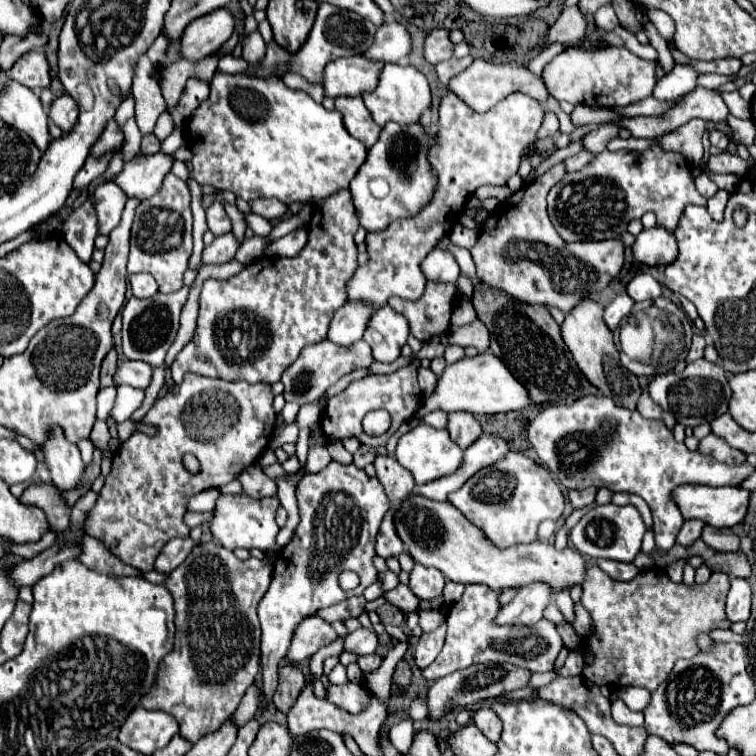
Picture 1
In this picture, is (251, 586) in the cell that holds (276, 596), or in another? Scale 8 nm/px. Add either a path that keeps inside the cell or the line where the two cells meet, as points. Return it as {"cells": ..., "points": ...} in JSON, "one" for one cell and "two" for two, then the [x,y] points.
{"cells":"two","points":[[261,670],[261,624],[257,609],[260,605],[260,600],[262,600],[271,584],[273,566]]}

